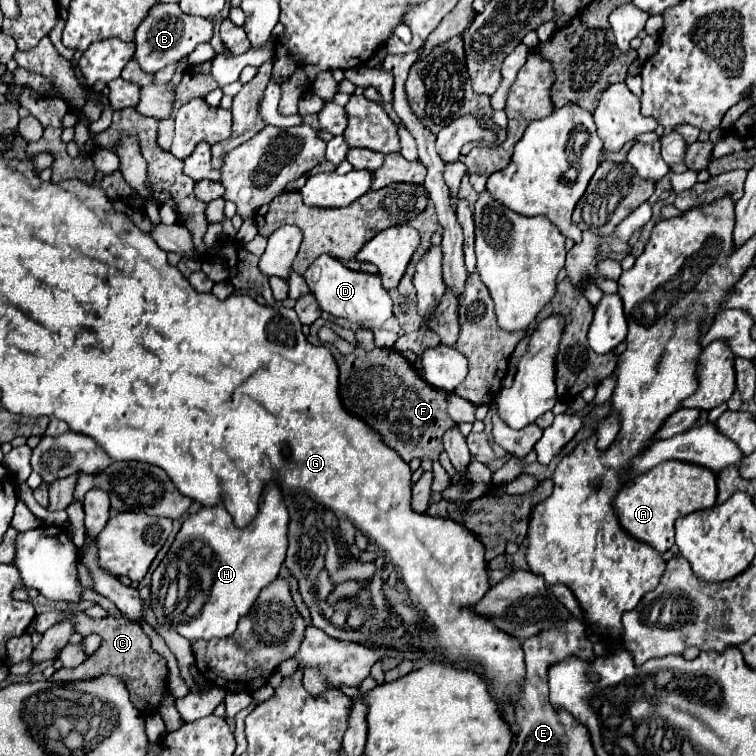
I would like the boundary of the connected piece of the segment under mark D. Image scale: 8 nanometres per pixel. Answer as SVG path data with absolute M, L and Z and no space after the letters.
M324 254L320 256L306 272L304 278L308 280L310 292L316 296L320 310L326 310L334 316L346 318L362 328L380 328L390 316L392 316L392 298L390 292L382 286L382 274L368 274L368 272L356 272L342 264L342 260Z

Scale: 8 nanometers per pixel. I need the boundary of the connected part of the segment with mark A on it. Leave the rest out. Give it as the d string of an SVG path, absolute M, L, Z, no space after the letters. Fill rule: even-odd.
M666 460L658 466L654 466L652 470L628 480L622 486L622 490L618 492L618 496L614 500L614 508L616 508L616 514L620 516L622 528L626 528L630 536L638 536L638 540L644 540L646 544L650 544L658 552L666 552L674 544L674 522L684 514L690 514L690 512L696 512L702 508L712 508L716 504L716 496L718 496L716 472L712 472L704 466L692 464L692 462Z

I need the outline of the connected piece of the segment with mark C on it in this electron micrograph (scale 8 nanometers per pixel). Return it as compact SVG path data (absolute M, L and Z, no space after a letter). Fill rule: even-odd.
M76 612L68 620L72 620L76 624L76 632L79 634L98 634L98 636L102 636L100 648L92 656L88 656L80 666L76 666L72 670L72 676L76 680L92 680L92 678L110 674L110 676L118 676L128 686L136 684L136 690L130 690L132 704L144 716L156 714L160 704L168 696L166 694L166 690L168 690L168 666L166 666L166 660L158 652L152 650L150 638L144 634L140 624L136 624L132 620L126 620L126 618L114 618L114 616L94 620L94 618L84 616L82 612Z

